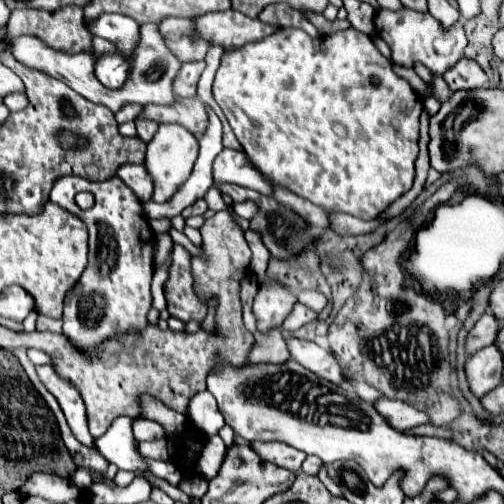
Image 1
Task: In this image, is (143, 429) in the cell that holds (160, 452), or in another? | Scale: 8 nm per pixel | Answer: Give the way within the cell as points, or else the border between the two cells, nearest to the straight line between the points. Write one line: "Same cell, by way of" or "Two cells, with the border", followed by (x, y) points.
Two cells, with the border (138, 444), (147, 441), (153, 442), (154, 440), (165, 437)

